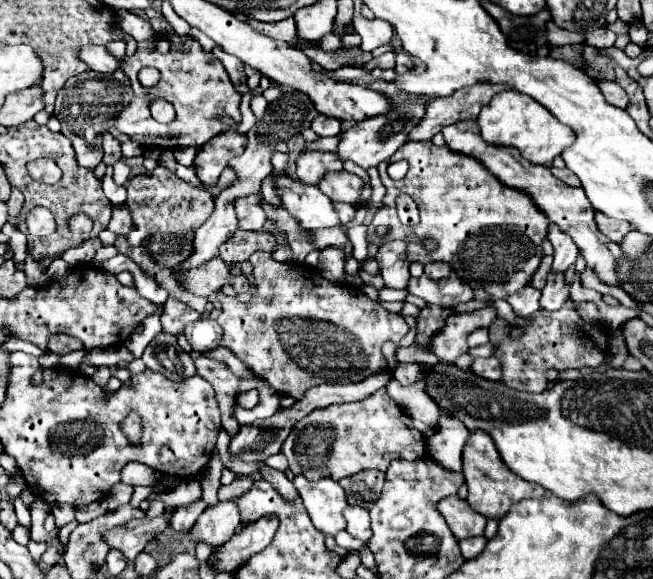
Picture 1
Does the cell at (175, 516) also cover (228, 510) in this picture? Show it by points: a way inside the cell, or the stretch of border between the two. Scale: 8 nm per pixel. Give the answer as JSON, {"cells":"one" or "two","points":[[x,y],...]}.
{"cells":"two","points":[[189,532],[192,530],[192,527],[196,524],[198,517],[200,517],[200,515],[207,509],[207,507]]}

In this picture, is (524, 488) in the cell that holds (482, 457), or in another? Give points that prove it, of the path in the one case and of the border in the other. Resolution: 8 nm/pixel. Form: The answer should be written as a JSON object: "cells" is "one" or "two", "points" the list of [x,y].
{"cells":"one","points":[[500,474]]}

